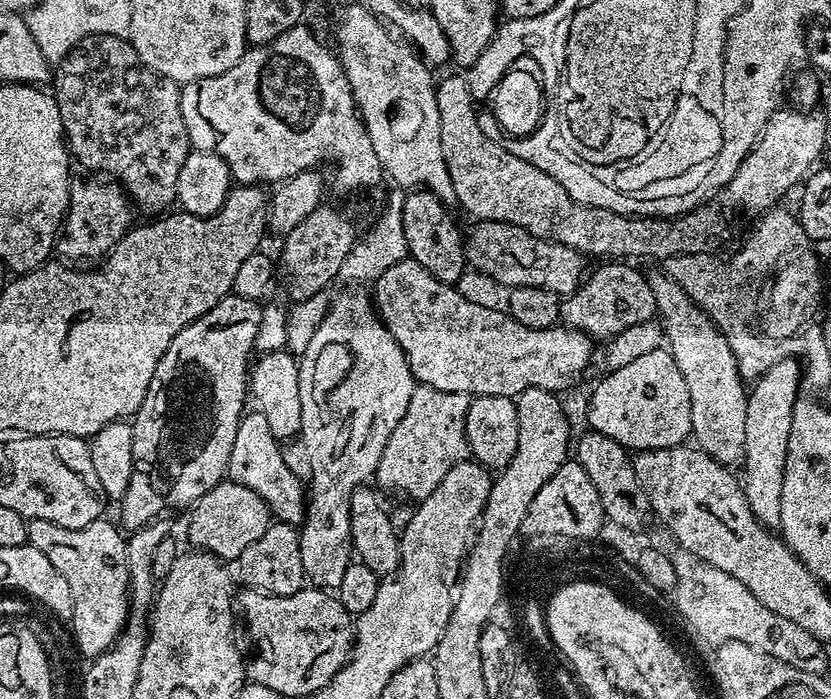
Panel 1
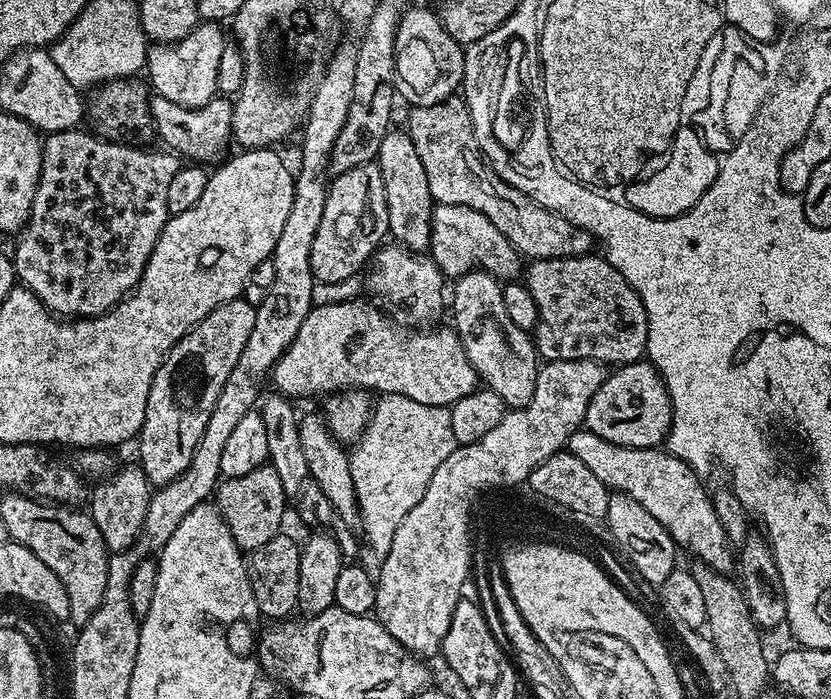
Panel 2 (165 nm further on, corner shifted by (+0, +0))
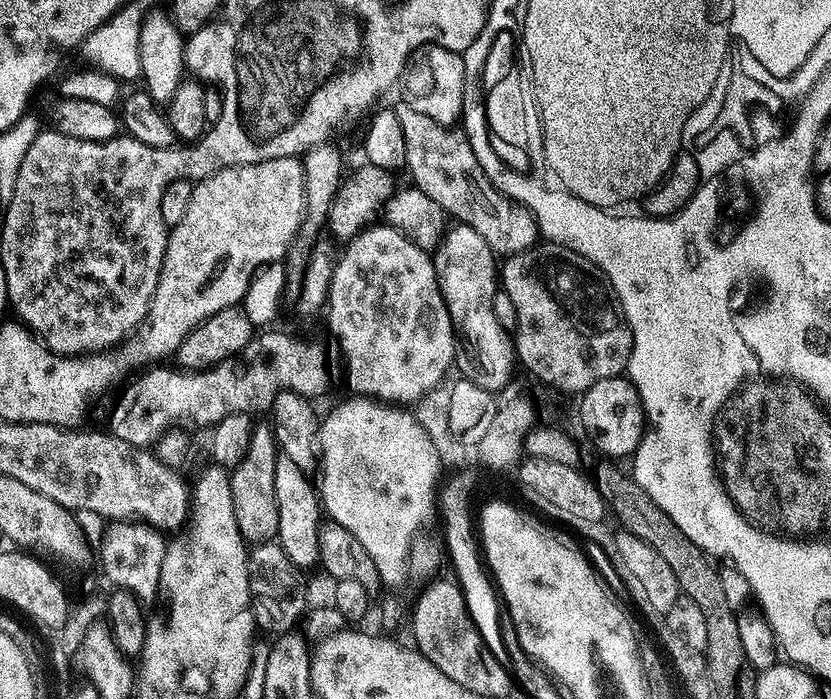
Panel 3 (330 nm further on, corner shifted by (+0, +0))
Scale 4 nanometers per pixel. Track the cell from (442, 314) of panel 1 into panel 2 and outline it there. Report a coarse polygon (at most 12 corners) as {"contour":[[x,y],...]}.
{"contour":[[359,298],[317,304],[270,373],[289,398],[447,408],[478,377],[451,327],[364,348]]}

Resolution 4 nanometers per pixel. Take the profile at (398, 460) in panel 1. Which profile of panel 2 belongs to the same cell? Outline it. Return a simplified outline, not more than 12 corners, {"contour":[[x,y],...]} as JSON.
{"contour":[[375,401],[349,466],[369,546],[457,446],[451,407]]}

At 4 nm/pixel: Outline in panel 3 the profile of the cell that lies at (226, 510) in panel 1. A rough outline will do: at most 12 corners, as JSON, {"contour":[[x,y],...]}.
{"contour":[[257,423],[230,472],[234,518],[252,546],[277,539],[272,424]]}

